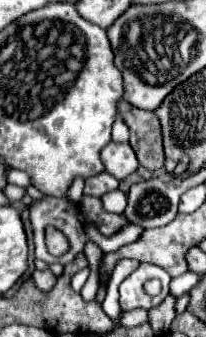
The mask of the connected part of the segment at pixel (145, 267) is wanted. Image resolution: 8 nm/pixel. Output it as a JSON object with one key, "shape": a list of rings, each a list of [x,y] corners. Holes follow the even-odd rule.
{"shape":[[[139,264],[139,268],[127,276],[123,280],[123,284],[119,286],[119,306],[123,311],[128,311],[136,308],[143,308],[150,310],[157,306],[159,302],[165,300],[165,296],[169,294],[169,282],[171,282],[171,276],[159,268],[159,266],[153,266],[153,264]],[[149,278],[159,278],[161,284],[163,284],[163,290],[159,296],[147,296],[143,292],[143,282],[149,280]]]}

